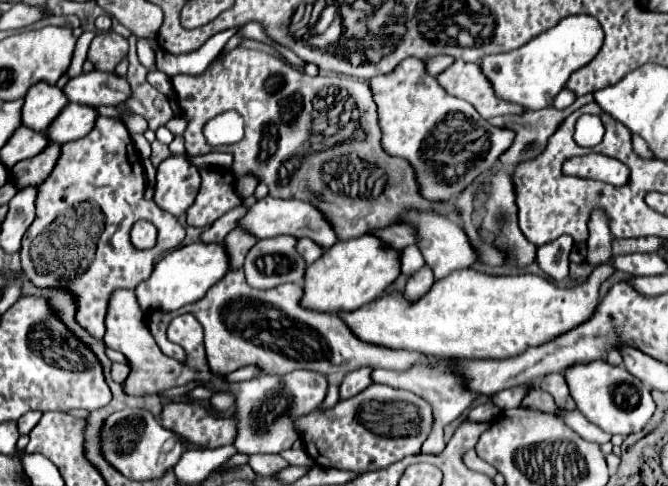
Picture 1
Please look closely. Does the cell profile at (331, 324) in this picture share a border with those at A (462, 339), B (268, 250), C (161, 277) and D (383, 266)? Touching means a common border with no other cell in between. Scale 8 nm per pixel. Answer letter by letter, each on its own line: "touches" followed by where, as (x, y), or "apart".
A: touches (375, 344)
B: touches (267, 288)
C: touches (209, 290)
D: touches (311, 308)

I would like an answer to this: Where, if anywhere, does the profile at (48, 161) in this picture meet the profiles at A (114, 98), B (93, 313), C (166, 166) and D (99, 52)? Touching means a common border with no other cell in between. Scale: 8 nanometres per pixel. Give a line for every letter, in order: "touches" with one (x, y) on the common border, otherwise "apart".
A: apart
B: touches (54, 166)
C: apart
D: apart

